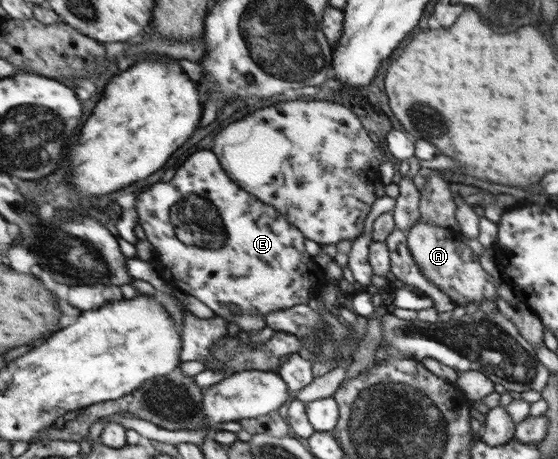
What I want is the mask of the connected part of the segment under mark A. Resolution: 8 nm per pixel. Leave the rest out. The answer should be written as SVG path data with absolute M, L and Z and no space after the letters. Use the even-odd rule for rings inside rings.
M418 221L407 229L405 237L407 238L405 244L419 272L434 287L441 290L442 294L450 297L455 305L466 306L482 299L492 301L496 297L496 289L490 283L490 277L480 269L474 253L461 240L459 232Z

